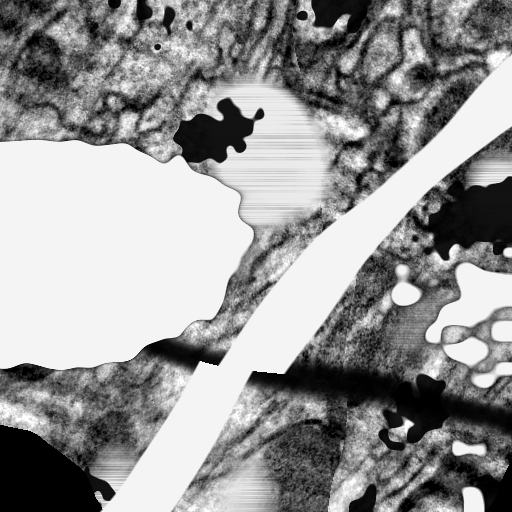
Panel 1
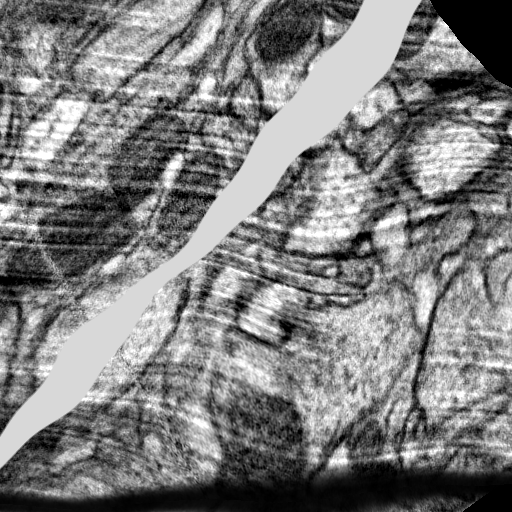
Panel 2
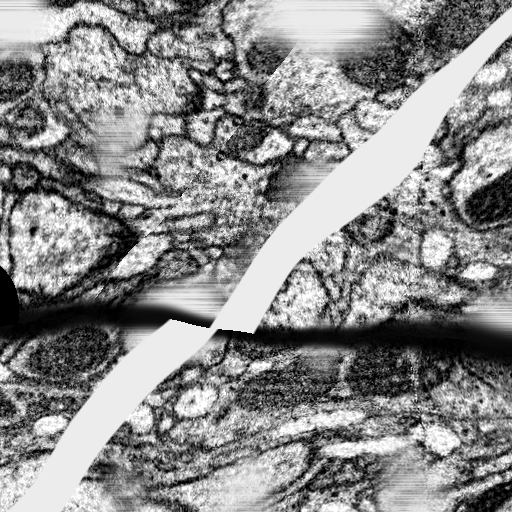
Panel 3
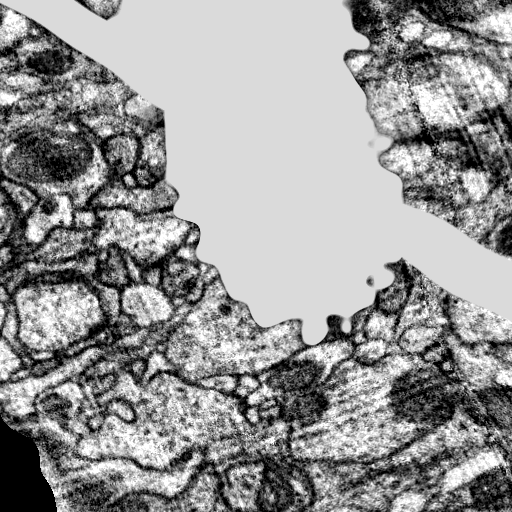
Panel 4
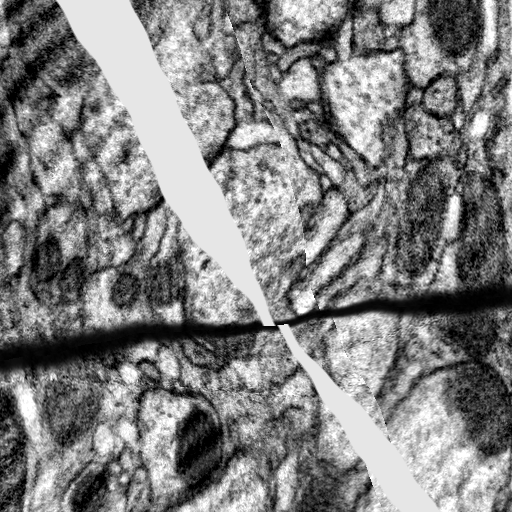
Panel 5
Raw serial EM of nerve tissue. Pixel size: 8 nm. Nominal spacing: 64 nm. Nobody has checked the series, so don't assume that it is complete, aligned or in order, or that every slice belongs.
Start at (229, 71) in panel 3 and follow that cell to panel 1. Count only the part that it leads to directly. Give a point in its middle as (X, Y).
(97, 125)

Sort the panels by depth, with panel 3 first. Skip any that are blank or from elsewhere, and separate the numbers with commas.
3, 1, 4, 2, 5

